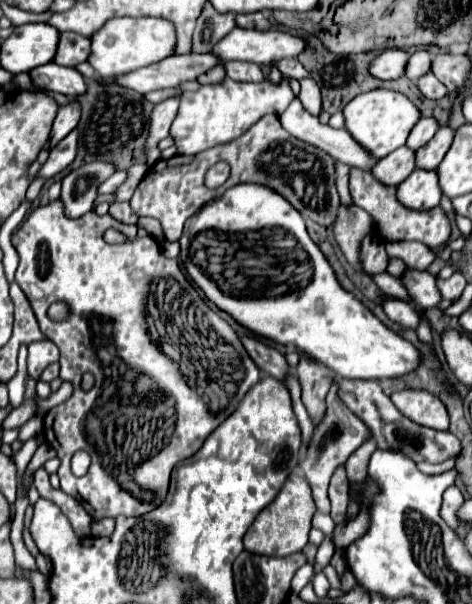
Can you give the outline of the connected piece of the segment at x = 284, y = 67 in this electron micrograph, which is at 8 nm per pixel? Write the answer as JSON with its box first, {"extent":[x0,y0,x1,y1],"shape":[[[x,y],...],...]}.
{"extent":[276,58,308,78],"shape":[[[284,58],[284,60],[280,60],[280,62],[276,62],[276,68],[282,72],[282,74],[286,74],[286,76],[290,76],[290,78],[308,78],[308,72],[300,66],[300,62],[296,60],[296,58]]]}

